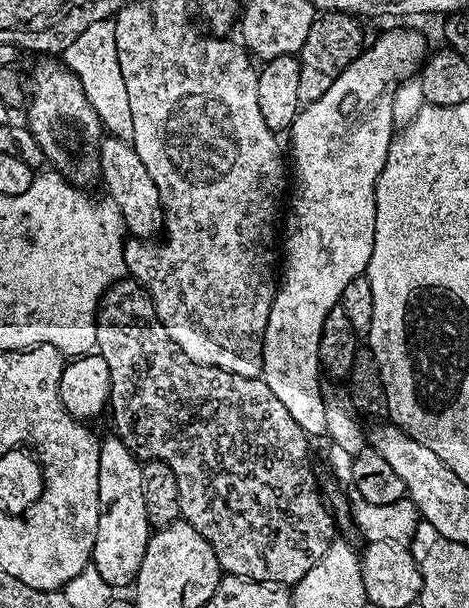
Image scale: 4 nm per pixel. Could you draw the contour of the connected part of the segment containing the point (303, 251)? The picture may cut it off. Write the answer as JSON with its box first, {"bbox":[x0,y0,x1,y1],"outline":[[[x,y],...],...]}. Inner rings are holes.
{"bbox":[263,31,429,437],"outline":[[[387,31],[375,44],[368,46],[355,60],[349,65],[349,69],[345,69],[345,73],[341,73],[341,77],[337,77],[337,81],[333,81],[333,85],[329,85],[329,93],[325,93],[325,97],[317,97],[317,101],[306,104],[300,110],[299,116],[293,121],[293,125],[289,129],[291,135],[291,151],[289,147],[289,159],[295,162],[295,175],[293,171],[293,191],[295,187],[295,196],[290,196],[289,211],[291,207],[291,220],[287,223],[287,276],[282,276],[281,282],[278,284],[275,300],[269,309],[269,325],[265,325],[265,333],[263,334],[263,380],[269,385],[269,389],[273,389],[273,393],[277,396],[277,401],[281,401],[281,405],[285,405],[285,409],[289,409],[289,417],[293,417],[293,421],[297,421],[297,425],[301,425],[301,429],[308,437],[321,437],[327,435],[325,421],[325,406],[321,395],[321,364],[319,361],[319,342],[321,341],[321,325],[325,325],[325,317],[329,317],[329,309],[338,307],[339,298],[345,289],[345,285],[349,285],[349,281],[353,281],[353,277],[364,274],[369,265],[369,257],[373,253],[373,233],[375,232],[375,218],[377,217],[377,205],[375,204],[375,182],[381,173],[381,169],[385,169],[385,161],[389,153],[389,145],[393,136],[396,134],[396,121],[393,117],[393,97],[398,91],[400,83],[404,79],[410,79],[422,68],[427,56],[429,48],[423,40],[423,35],[419,31]]]}

